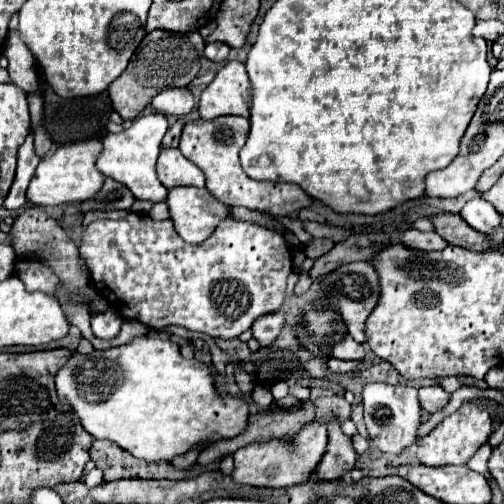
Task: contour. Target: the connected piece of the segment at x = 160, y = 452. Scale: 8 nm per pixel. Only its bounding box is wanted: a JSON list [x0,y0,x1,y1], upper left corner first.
[55,330,249,462]

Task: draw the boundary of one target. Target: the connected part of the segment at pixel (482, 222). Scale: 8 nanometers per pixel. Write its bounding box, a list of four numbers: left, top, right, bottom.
[461,198,501,232]

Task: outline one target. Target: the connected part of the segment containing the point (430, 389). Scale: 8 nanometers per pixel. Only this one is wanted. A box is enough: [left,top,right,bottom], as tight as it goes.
[419,386,451,414]

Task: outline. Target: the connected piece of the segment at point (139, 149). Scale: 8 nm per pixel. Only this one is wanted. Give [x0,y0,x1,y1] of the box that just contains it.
[97,114,167,202]

